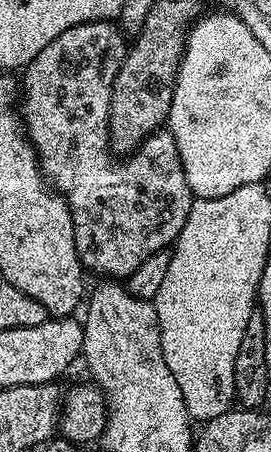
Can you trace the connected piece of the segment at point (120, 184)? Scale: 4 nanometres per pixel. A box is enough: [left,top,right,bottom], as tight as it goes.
[20,21,195,280]

